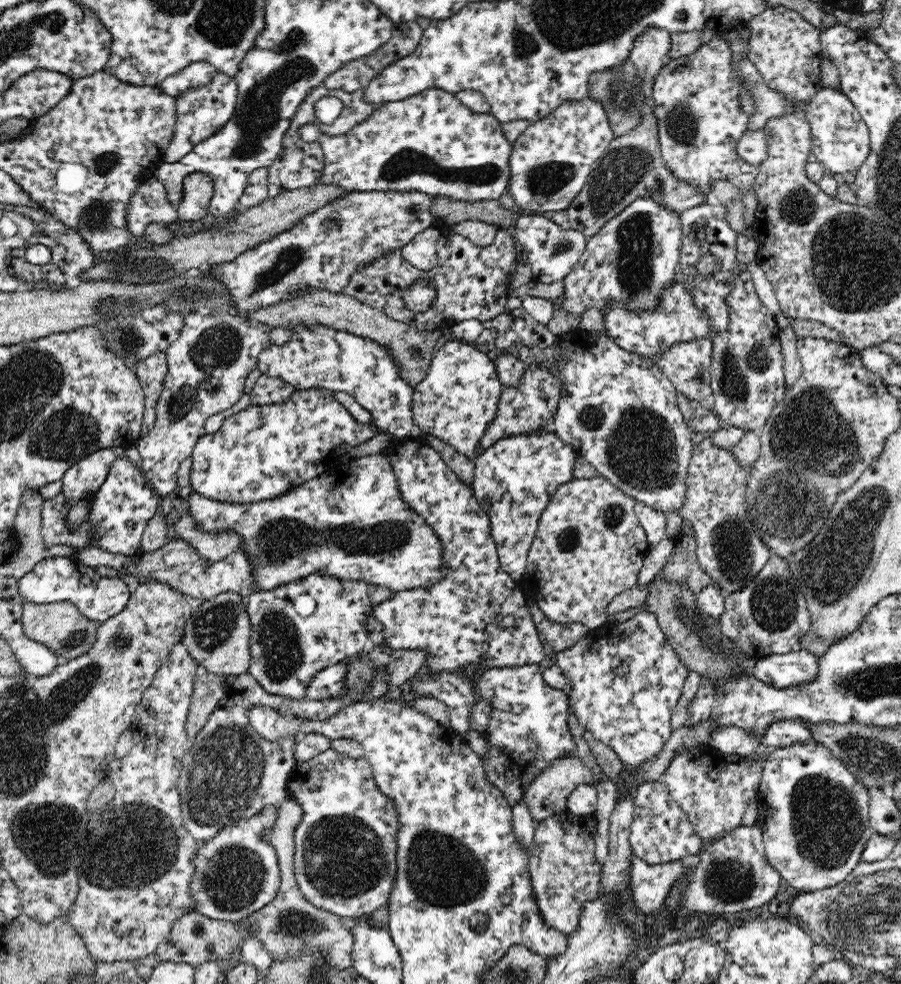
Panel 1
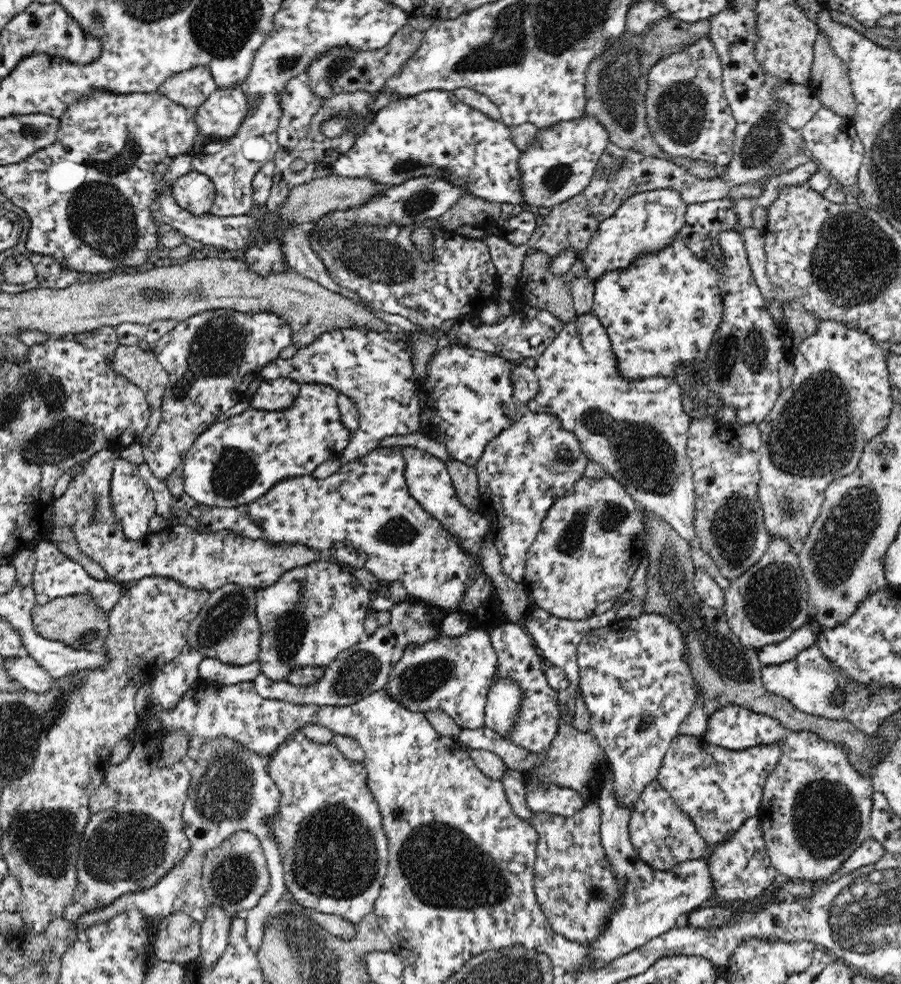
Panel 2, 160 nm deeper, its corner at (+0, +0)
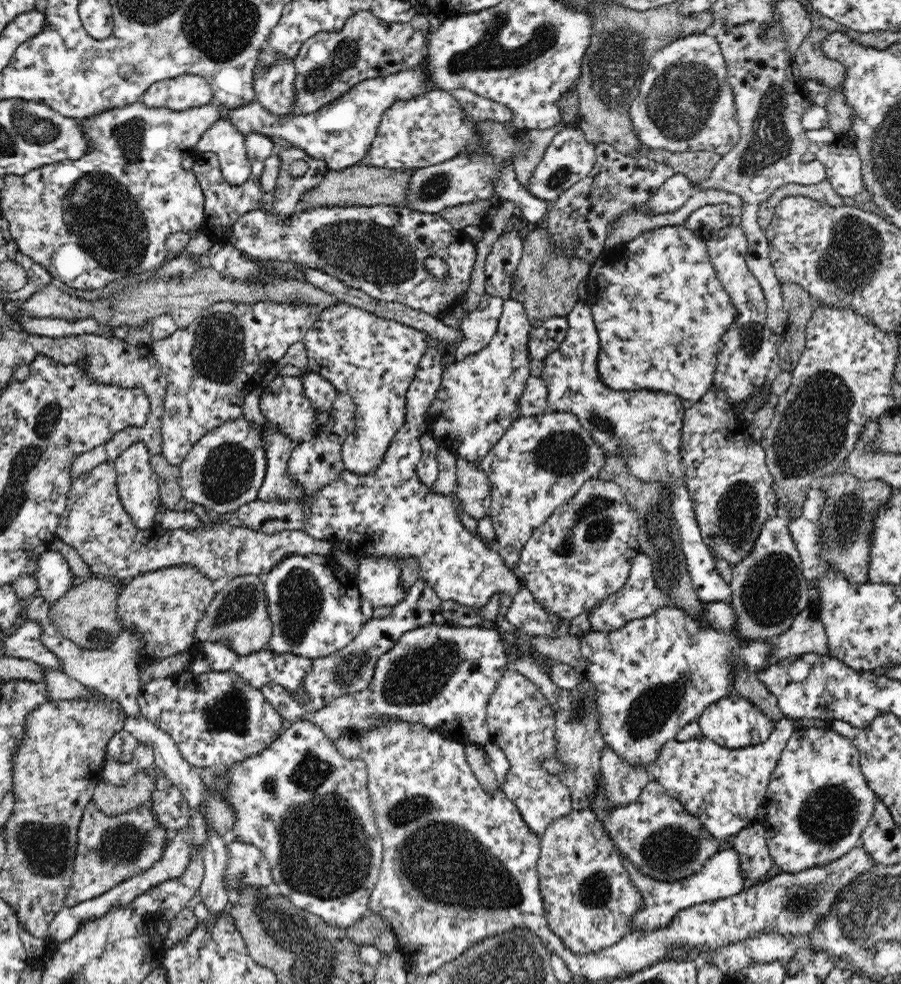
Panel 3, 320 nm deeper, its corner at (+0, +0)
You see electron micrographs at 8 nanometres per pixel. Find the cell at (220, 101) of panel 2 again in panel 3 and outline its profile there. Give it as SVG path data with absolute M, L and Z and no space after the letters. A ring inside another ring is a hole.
M427 14L428 28L425 31L426 54L418 66L402 72L394 72L370 80L362 80L354 84L348 92L325 104L320 110L309 115L294 114L276 116L264 108L257 100L246 106L226 109L221 112L223 118L229 118L236 128L245 135L260 133L269 137L280 136L292 146L302 149L311 159L322 160L328 165L328 171L341 171L361 164L368 154L372 141L377 135L383 114L396 101L415 99L424 96L428 91L436 89L436 84L429 78L427 70L427 36L435 33L443 19L435 14Z

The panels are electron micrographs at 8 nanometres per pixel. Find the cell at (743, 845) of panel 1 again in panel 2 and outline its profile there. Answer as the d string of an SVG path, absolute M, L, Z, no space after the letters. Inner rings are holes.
M750 817L742 823L742 826L734 832L731 838L711 848L707 856L712 880L714 881L715 893L717 894L716 900L720 904L742 904L743 902L750 902L750 900L762 896L764 890L776 881L774 878L776 878L778 872L772 866L763 834L763 826L759 817Z

